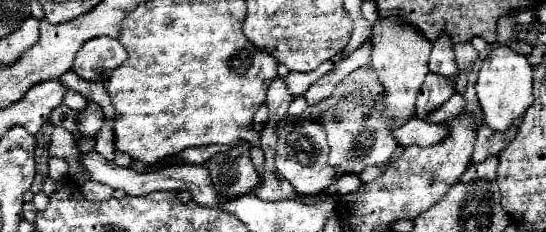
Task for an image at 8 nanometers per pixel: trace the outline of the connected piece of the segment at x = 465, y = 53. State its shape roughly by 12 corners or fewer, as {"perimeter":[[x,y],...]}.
{"perimeter":[[470,43],[454,45],[456,65],[468,69],[478,59]]}

